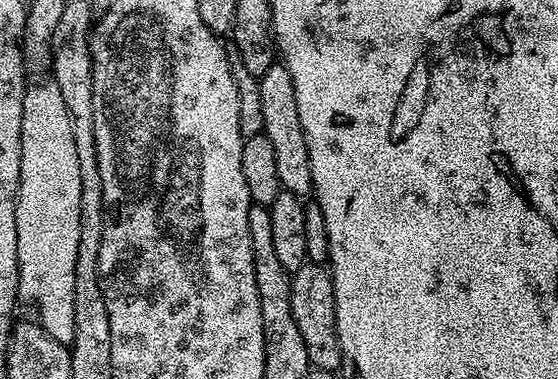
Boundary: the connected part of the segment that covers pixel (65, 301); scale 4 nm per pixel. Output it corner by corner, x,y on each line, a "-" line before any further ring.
51,80
29,85
22,100
22,156
20,157
20,193
16,196
16,231
18,232
18,288
19,301
33,302
36,305
40,327
54,340
71,344
74,340
74,260
78,260
78,232
80,231
80,205
82,204
82,172
78,168
78,151
74,149
74,128
70,124
70,112
62,100
62,91

